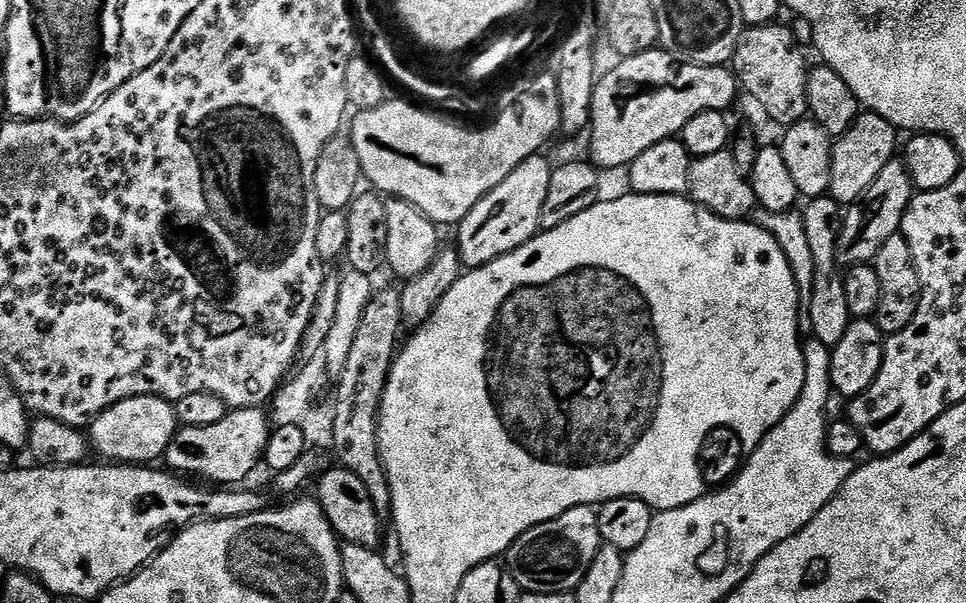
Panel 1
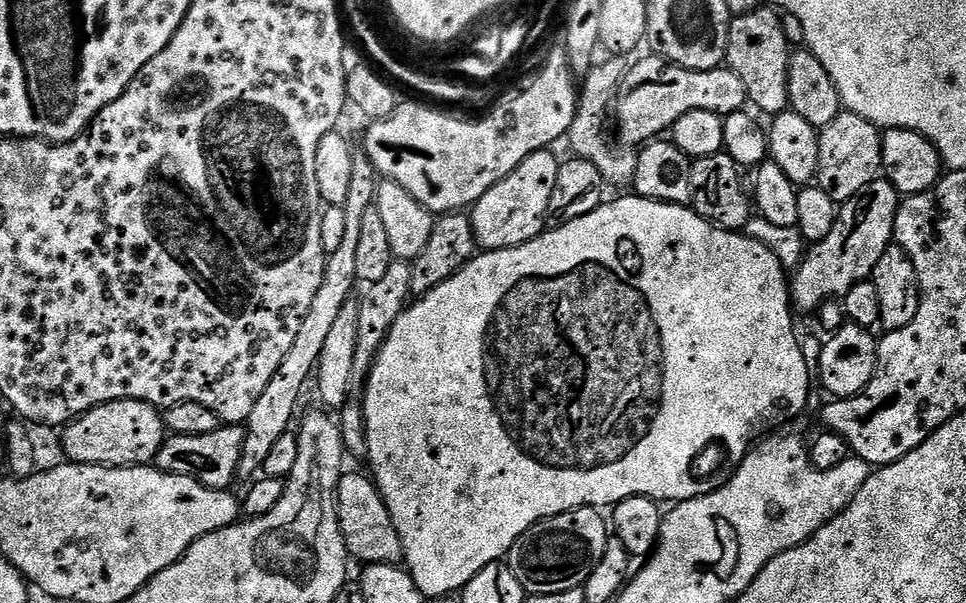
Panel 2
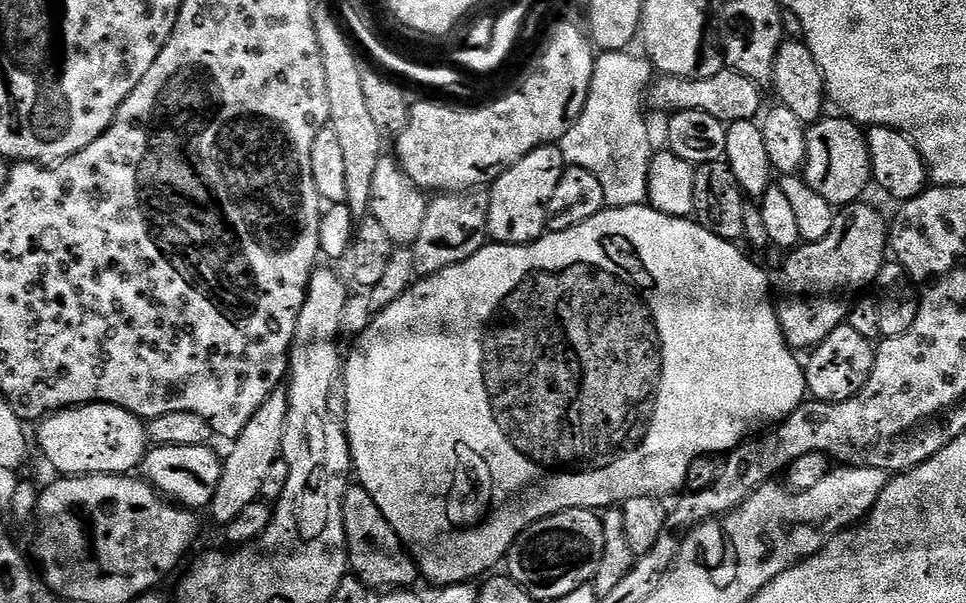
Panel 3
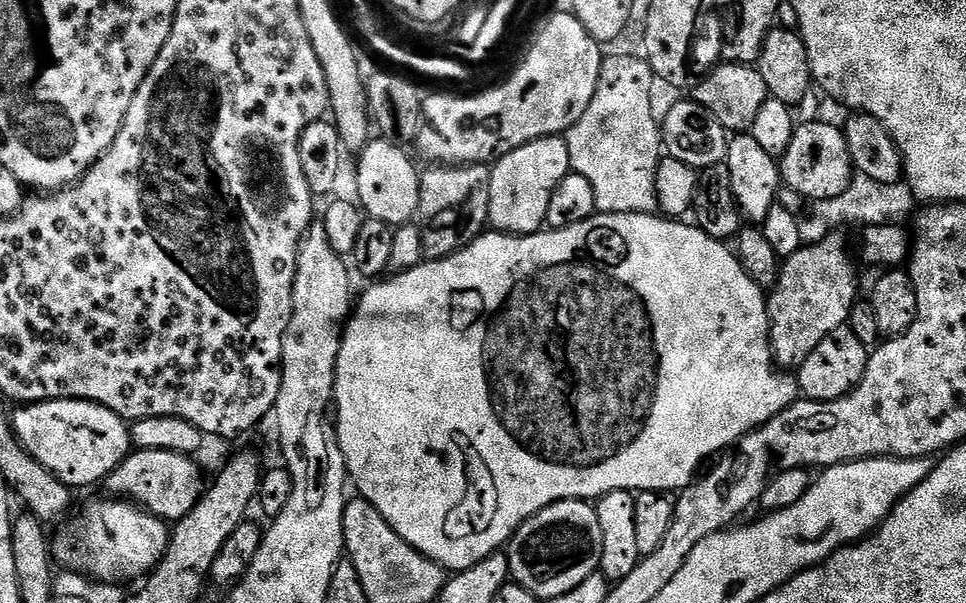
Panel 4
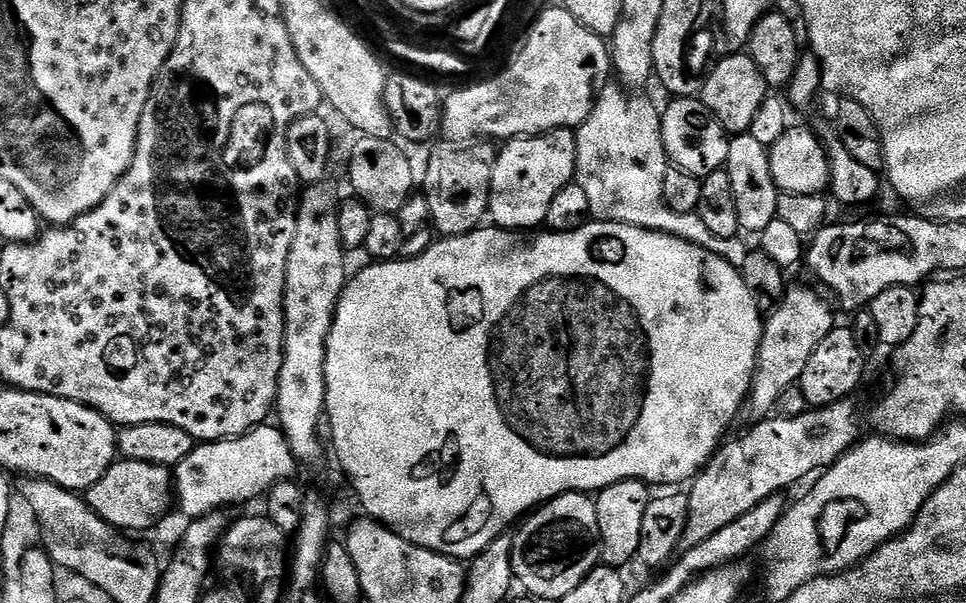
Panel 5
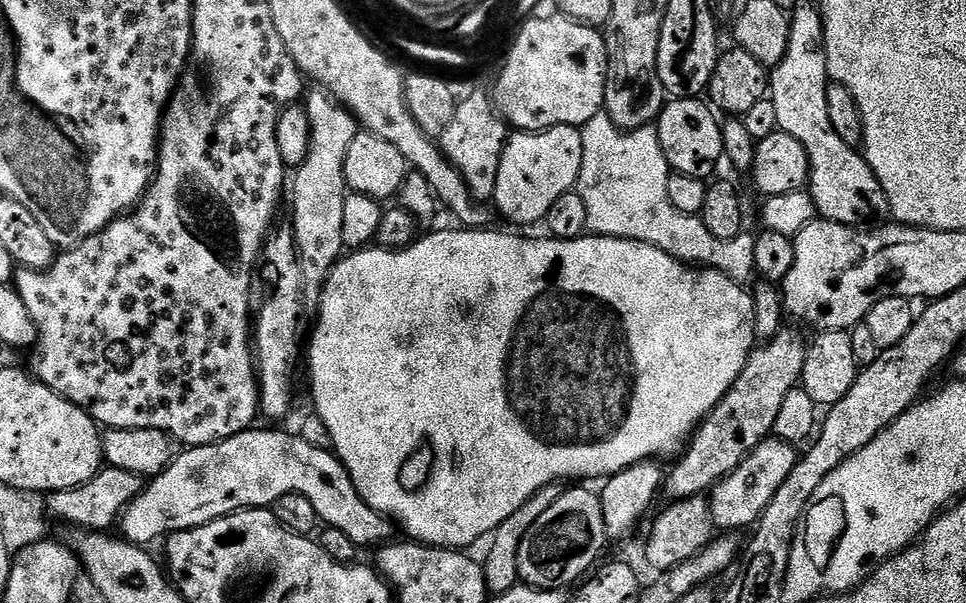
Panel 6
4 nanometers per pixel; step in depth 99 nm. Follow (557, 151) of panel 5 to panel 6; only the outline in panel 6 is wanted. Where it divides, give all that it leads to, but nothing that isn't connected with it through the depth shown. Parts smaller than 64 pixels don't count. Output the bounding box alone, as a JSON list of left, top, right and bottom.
[494,124,582,225]

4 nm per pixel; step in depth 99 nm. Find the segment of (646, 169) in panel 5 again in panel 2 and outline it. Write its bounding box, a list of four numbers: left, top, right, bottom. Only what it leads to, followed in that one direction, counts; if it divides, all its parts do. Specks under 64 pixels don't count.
[566,58,636,185]

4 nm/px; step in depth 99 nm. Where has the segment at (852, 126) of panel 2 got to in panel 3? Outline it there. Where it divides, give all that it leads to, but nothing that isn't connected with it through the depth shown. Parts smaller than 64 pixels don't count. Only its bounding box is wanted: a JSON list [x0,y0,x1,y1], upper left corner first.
[802,114,872,206]

